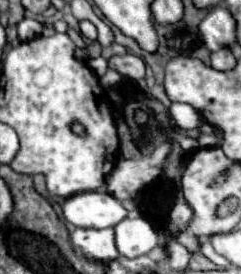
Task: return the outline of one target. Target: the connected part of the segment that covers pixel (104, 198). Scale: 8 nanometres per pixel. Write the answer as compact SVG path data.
M82 192L70 196L64 204L64 218L78 228L112 228L122 218L128 216L128 210L112 198L108 192Z

